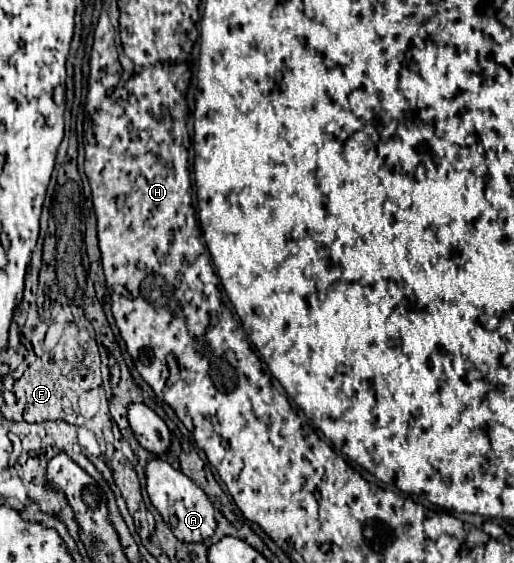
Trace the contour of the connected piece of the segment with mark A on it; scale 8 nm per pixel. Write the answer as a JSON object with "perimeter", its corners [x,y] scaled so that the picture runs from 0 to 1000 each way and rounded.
{"perimeter":[[[298,812],[286,822],[286,876],[302,904],[317,915],[317,925],[333,936],[344,957],[364,964],[383,964],[414,954],[422,925],[418,925],[418,904],[407,883],[352,837],[337,833],[321,815]]]}

